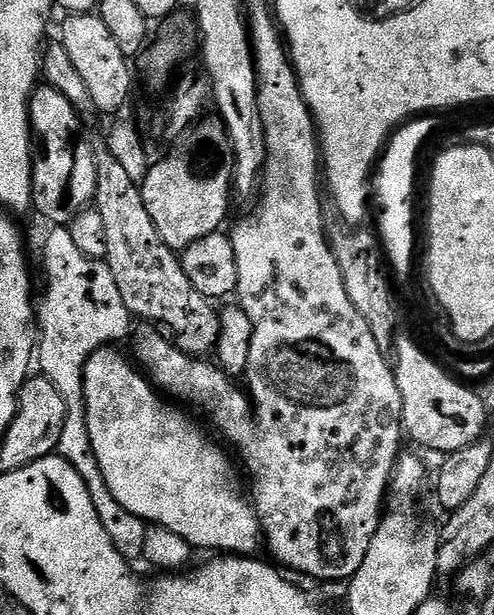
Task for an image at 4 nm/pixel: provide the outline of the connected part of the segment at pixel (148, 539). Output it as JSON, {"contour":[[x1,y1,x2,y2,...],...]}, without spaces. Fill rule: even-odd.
{"contour":[[56,226,51,229,52,233,44,240,44,272,48,275,48,289,44,292,44,301,38,304,38,368,42,375,49,380,62,394,62,402,66,402,66,426,62,426,62,438,58,454,78,470,82,482,86,482,86,490,90,490,90,499,94,501,94,510,98,510,98,519,102,526,106,526,106,534,110,534,110,542,122,554,124,559,135,562,143,554,156,570,165,570,167,573,175,573,184,570,188,559,194,555,192,545,187,544,174,530,166,530,159,526,149,525,138,514,130,514,114,494,110,494,110,486,106,486,106,478,102,478,102,466,98,466,98,454,94,454,94,442,90,442,90,430,86,422,86,394,84,393,84,367,90,357,99,350,115,345,116,340,124,340,133,331,134,317,126,310,126,302,122,302,122,294,118,291,118,282,114,282,114,274,110,274,107,263,104,260,95,260,74,243,70,238,67,227]]}

